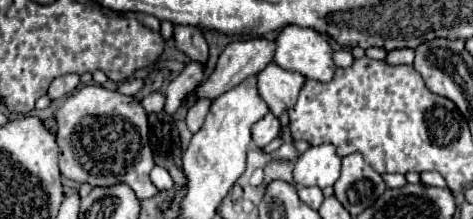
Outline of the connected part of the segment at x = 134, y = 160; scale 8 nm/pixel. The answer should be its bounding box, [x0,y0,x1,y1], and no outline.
[55,85,159,199]

